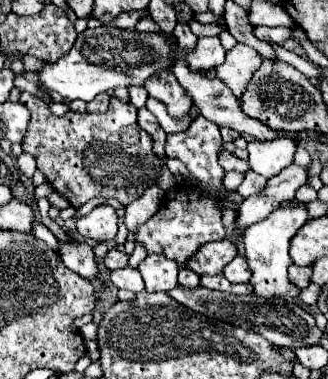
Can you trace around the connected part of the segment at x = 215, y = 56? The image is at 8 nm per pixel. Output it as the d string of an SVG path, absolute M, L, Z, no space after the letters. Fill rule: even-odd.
M201 37L197 41L195 53L191 53L191 55L181 53L179 49L177 49L177 53L183 55L183 59L189 63L189 67L197 73L203 73L211 67L217 67L225 61L225 49L221 47L219 37Z

